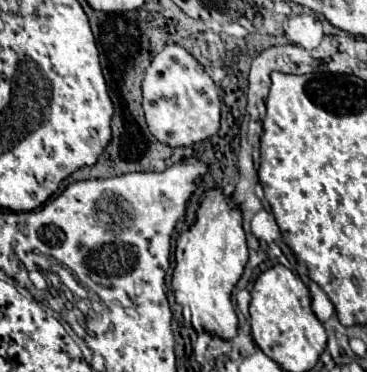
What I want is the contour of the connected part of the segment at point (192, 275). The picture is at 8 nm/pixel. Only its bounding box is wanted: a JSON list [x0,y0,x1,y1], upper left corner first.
[171,190,247,340]

